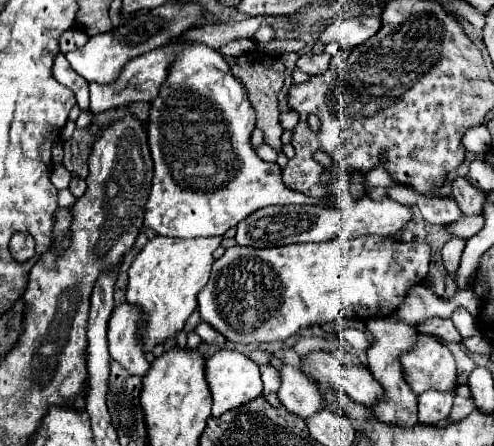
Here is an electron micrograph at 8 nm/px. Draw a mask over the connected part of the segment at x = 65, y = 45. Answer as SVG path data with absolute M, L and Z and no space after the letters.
M69 29L69 31L65 31L65 35L61 35L61 39L59 39L59 51L61 51L61 53L73 51L73 49L85 45L87 39L89 39L89 35L85 35L85 33L81 33L81 31L75 31L75 29Z

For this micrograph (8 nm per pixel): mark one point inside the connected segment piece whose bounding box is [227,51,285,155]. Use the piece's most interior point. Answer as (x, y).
(262, 75)

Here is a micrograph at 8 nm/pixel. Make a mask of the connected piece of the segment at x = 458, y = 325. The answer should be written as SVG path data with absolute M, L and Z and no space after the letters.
M457 309L451 315L451 321L455 329L461 333L461 337L473 337L477 333L477 321L467 309Z

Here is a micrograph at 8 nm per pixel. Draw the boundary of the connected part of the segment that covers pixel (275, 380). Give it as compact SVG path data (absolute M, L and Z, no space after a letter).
M263 365L263 367L261 367L261 377L263 377L263 385L265 385L265 389L263 389L265 395L279 389L279 383L281 383L281 381L279 381L279 373L277 373L275 367Z

